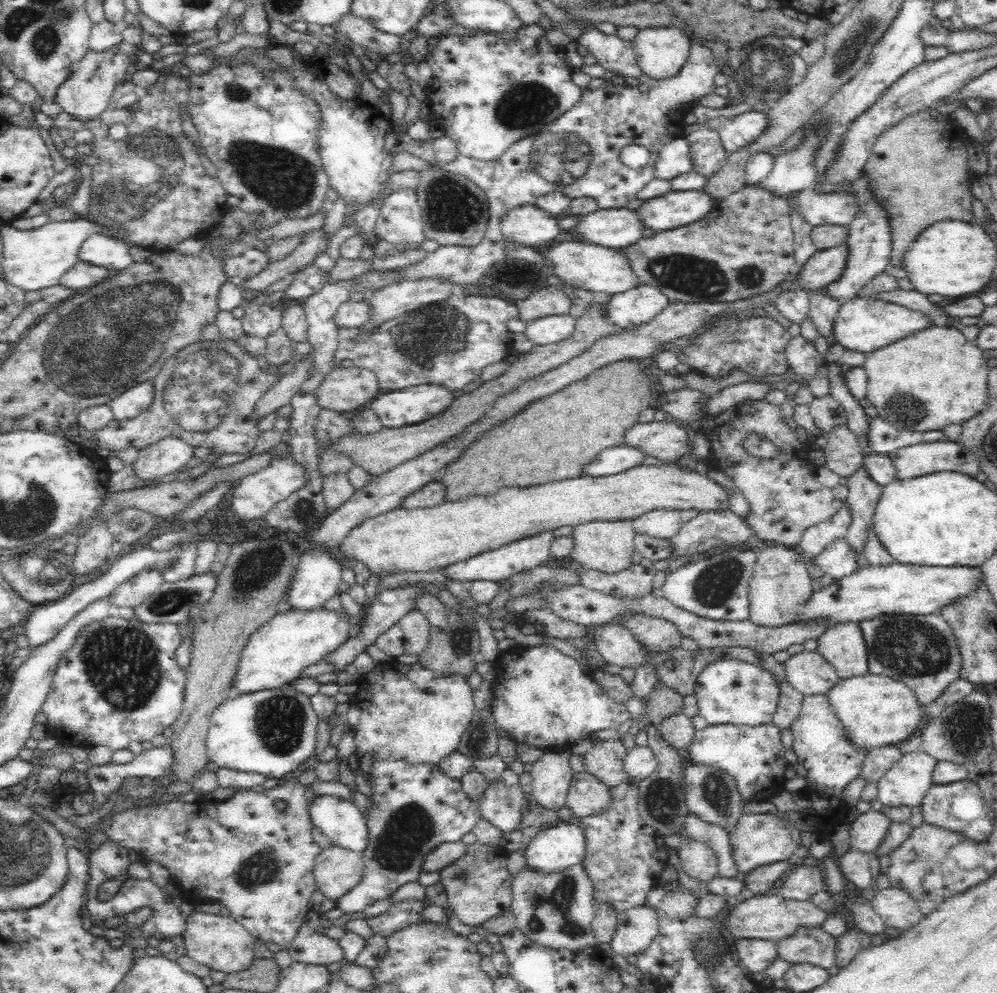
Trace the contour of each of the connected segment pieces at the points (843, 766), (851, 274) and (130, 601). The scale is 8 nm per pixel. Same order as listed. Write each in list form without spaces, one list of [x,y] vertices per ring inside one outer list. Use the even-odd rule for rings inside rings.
[[[828,694],[804,695],[803,698],[800,715],[790,729],[794,739],[793,751],[798,757],[798,763],[807,770],[806,786],[801,795],[808,801],[808,808],[784,812],[784,817],[800,832],[811,833],[818,840],[828,840],[838,826],[850,822],[848,814],[851,807],[843,802],[842,791],[861,773],[869,750],[856,747],[846,737],[842,723],[836,719],[833,706],[830,706]]]
[[[865,168],[860,172],[860,176],[852,182],[849,192],[854,195],[859,205],[859,212],[856,219],[847,226],[848,230],[848,257],[846,268],[842,272],[842,276],[828,284],[825,292],[828,296],[833,296],[838,300],[854,299],[856,292],[868,285],[878,274],[885,272],[886,266],[890,265],[890,256],[892,250],[892,227],[890,227],[890,216],[884,208],[880,207],[880,203],[876,201],[876,197],[871,193],[869,188],[869,176],[865,173]]]
[[[144,569],[119,584],[108,594],[108,601],[114,611],[121,606],[134,608],[147,596],[150,596],[162,583],[162,573],[158,570]]]

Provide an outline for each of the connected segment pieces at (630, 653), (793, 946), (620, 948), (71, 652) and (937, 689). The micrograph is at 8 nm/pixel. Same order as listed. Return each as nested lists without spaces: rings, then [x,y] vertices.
[[[609,622],[598,625],[592,631],[592,641],[607,663],[616,664],[621,668],[636,668],[644,664],[646,649],[624,625]]]
[[[799,926],[776,945],[778,956],[789,965],[807,963],[827,970],[836,964],[836,937],[821,926]]]
[[[636,906],[617,914],[617,926],[610,946],[614,954],[627,957],[646,950],[659,933],[659,920],[654,908]]]
[[[116,614],[82,626],[74,646],[60,656],[49,694],[41,707],[41,712],[48,717],[47,733],[71,746],[104,745],[113,752],[128,749],[132,742],[146,744],[156,734],[162,734],[180,718],[184,704],[186,673],[174,658],[184,635],[176,623],[126,620]]]
[[[939,612],[927,615],[889,614],[857,622],[867,646],[870,674],[901,681],[914,691],[920,705],[936,701],[946,686],[959,680],[962,657],[950,625]]]

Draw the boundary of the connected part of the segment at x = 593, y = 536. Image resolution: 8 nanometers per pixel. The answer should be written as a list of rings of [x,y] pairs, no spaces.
[[[631,520],[621,521],[592,521],[572,528],[574,548],[569,554],[572,561],[576,561],[584,567],[599,570],[608,574],[626,570],[633,565],[634,554],[633,538],[636,534]]]

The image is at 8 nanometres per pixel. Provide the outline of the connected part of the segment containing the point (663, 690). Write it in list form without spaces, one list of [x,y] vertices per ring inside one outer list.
[[[658,681],[647,702],[646,711],[649,723],[658,726],[668,716],[682,712],[683,700],[684,696]]]

